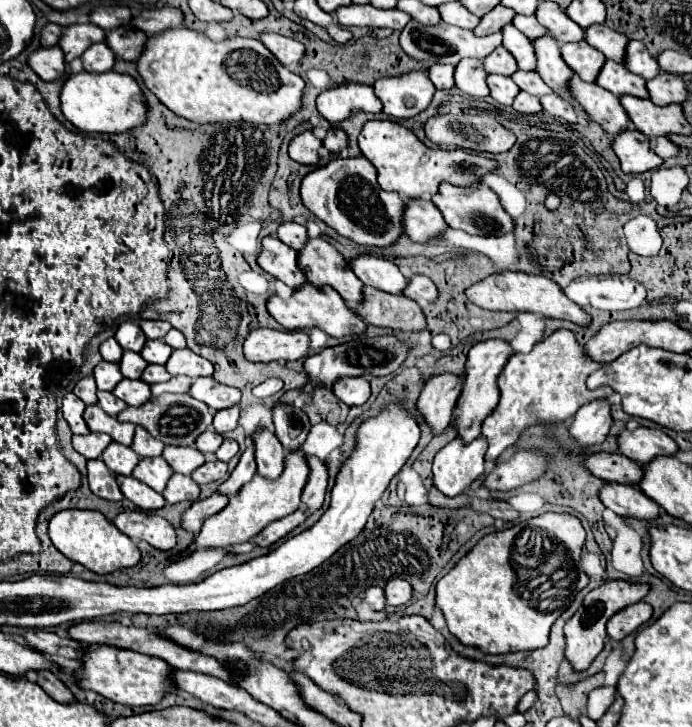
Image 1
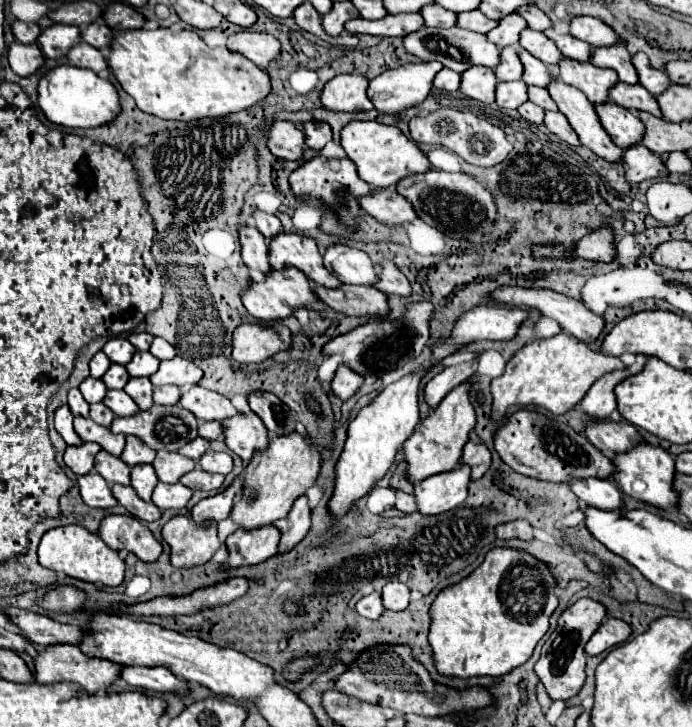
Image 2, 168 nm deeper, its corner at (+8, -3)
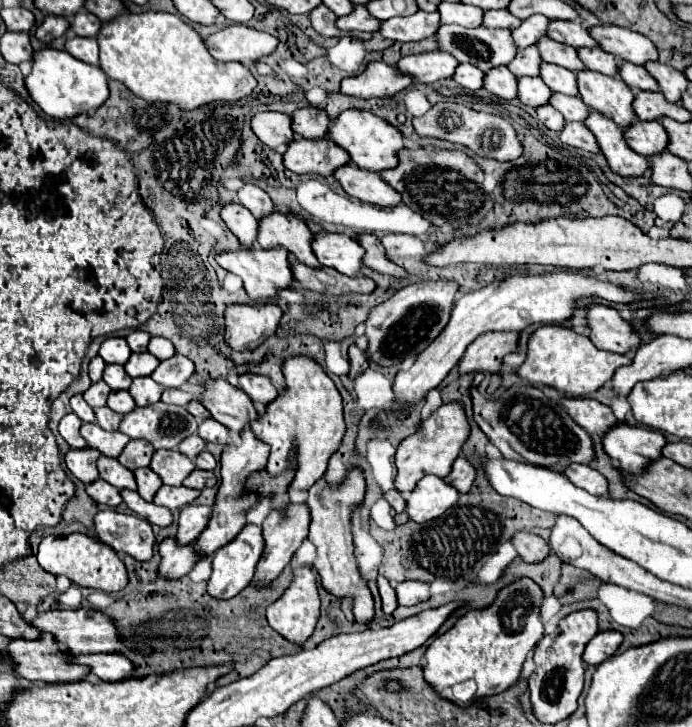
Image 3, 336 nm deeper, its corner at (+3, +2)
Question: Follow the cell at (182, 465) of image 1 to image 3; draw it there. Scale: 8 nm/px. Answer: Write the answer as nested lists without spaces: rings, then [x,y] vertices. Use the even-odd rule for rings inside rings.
[[[161,449],[155,451],[149,467],[161,477],[165,485],[181,485],[183,479],[195,469],[195,461],[177,449]]]

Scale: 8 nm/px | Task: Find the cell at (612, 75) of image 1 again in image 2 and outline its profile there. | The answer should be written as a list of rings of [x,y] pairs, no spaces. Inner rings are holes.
[[[618,82],[612,90],[610,90],[610,100],[626,110],[640,110],[640,112],[650,112],[654,116],[662,118],[662,112],[658,108],[658,102],[652,94],[648,94],[648,90],[644,90],[644,86],[640,84],[624,84]]]

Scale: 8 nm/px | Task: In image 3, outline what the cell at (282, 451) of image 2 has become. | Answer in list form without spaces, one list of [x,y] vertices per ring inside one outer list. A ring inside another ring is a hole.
[[[289,357],[283,365],[283,373],[287,379],[285,395],[279,395],[277,401],[265,407],[263,415],[253,423],[251,429],[259,441],[271,447],[267,473],[271,477],[285,473],[291,467],[291,457],[295,457],[297,465],[289,489],[307,491],[311,485],[315,485],[315,481],[323,477],[329,457],[339,449],[343,441],[345,421],[341,395],[331,377],[309,357]]]

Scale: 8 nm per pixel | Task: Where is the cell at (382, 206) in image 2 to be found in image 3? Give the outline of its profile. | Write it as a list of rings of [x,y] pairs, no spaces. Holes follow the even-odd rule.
[[[349,163],[337,169],[335,179],[341,181],[349,197],[355,197],[363,203],[373,203],[377,207],[395,207],[401,203],[401,195],[381,179],[379,173],[369,173]]]

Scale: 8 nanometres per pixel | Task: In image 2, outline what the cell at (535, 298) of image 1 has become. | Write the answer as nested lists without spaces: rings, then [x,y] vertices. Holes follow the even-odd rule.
[[[504,286],[504,288],[498,288],[492,298],[500,304],[508,304],[508,306],[526,306],[526,308],[538,308],[544,316],[548,318],[554,318],[556,322],[560,322],[562,330],[572,334],[574,338],[578,338],[580,342],[586,342],[586,344],[592,344],[594,340],[598,340],[598,336],[602,334],[604,330],[604,318],[594,314],[592,310],[586,310],[586,306],[580,302],[580,300],[574,300],[574,298],[568,298],[564,294],[558,294],[554,290],[532,290],[532,288],[514,288],[514,286]]]

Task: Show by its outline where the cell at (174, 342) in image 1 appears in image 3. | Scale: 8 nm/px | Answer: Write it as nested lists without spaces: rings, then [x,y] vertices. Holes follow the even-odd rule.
[[[151,337],[147,351],[153,353],[153,355],[155,355],[157,359],[161,359],[161,361],[165,361],[165,359],[169,359],[169,357],[175,355],[173,343],[171,343],[169,339],[165,339],[165,337]]]

